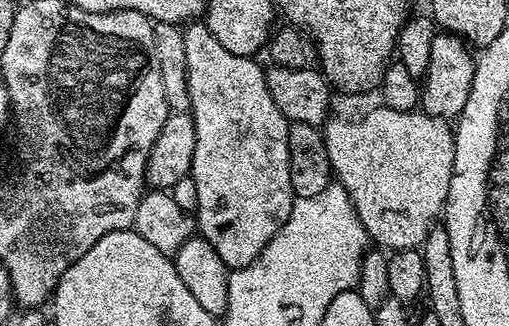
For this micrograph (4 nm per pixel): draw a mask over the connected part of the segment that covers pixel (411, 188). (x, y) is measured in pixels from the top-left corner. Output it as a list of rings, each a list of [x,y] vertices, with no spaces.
[[[377,106],[351,126],[346,120],[327,119],[321,129],[328,150],[330,171],[349,194],[353,208],[366,230],[367,237],[381,249],[419,249],[443,213],[448,186],[454,173],[454,133],[445,120],[415,110],[401,112]]]

